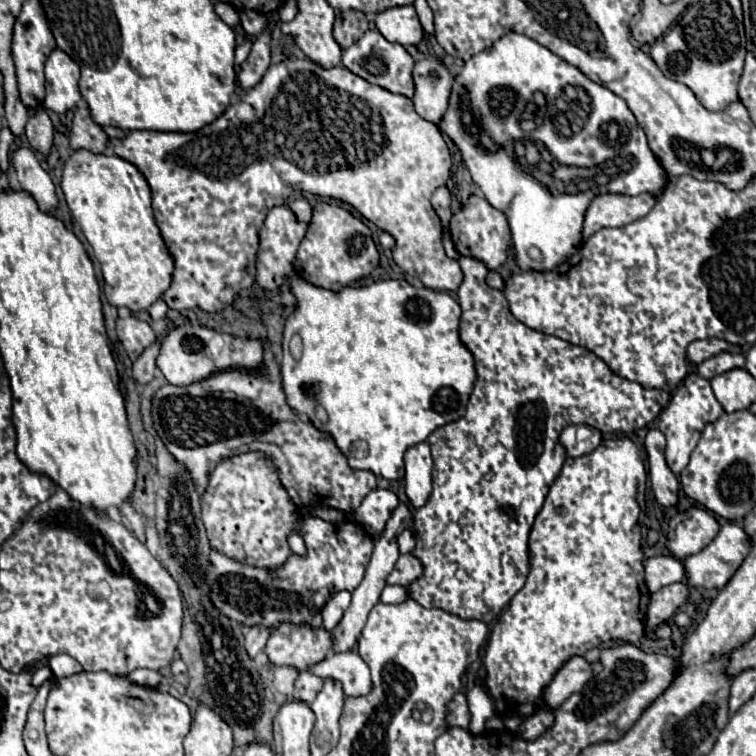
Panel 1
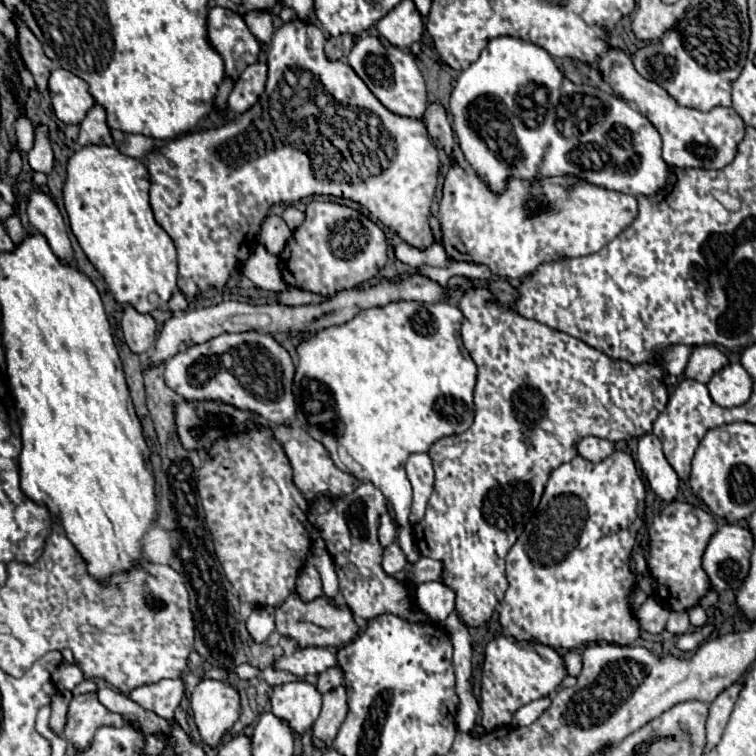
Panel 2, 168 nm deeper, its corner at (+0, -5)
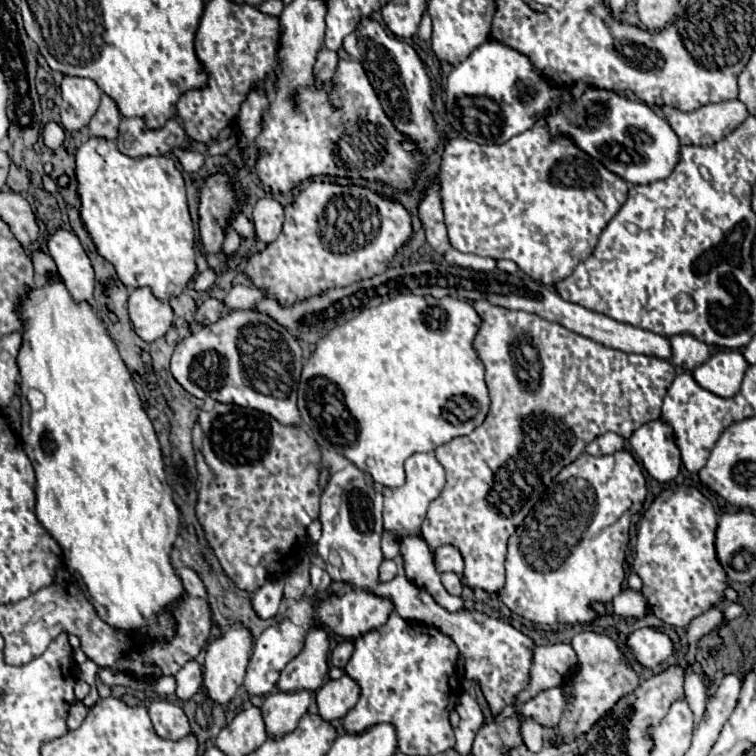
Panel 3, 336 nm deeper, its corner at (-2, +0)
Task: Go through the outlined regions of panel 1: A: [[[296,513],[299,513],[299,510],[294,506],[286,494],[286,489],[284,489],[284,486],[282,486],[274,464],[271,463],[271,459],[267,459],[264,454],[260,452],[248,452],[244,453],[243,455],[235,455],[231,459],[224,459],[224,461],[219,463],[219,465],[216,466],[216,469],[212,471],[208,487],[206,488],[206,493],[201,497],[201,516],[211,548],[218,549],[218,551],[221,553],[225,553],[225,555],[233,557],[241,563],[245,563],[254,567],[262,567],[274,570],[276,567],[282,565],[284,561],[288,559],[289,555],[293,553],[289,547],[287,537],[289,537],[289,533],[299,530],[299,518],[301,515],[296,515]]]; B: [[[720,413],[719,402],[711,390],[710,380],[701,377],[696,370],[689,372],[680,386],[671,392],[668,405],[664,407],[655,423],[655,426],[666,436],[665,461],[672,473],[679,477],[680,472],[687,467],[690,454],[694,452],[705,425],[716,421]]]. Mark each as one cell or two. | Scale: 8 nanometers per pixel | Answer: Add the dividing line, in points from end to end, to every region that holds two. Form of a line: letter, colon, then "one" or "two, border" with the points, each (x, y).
A: one
B: one

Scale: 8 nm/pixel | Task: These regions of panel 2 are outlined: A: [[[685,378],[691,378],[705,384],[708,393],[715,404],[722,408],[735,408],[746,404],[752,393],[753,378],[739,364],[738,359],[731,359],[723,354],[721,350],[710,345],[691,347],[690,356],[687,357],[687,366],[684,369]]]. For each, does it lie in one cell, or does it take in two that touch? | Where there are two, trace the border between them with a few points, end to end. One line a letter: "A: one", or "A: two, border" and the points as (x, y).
A: two, border (731, 361), (718, 369), (706, 384)

